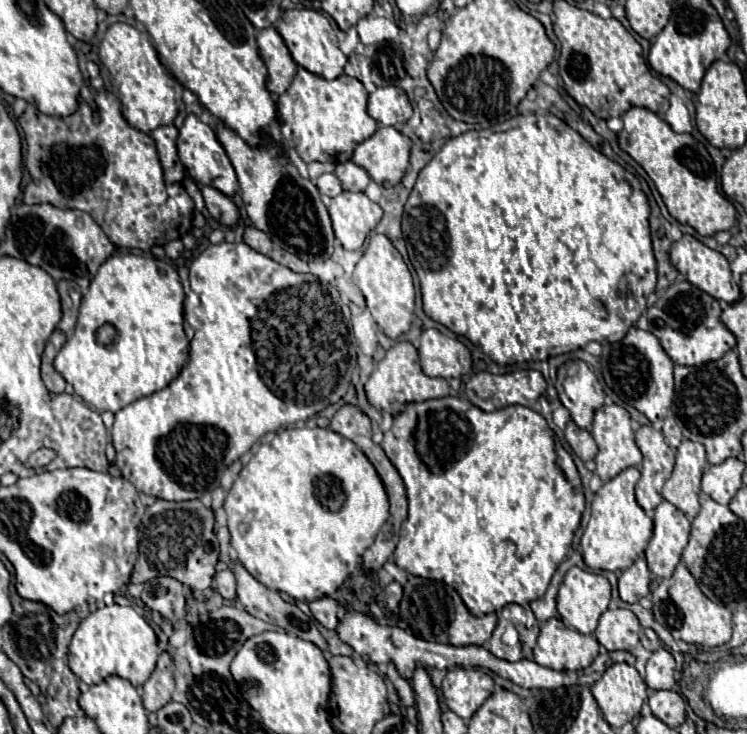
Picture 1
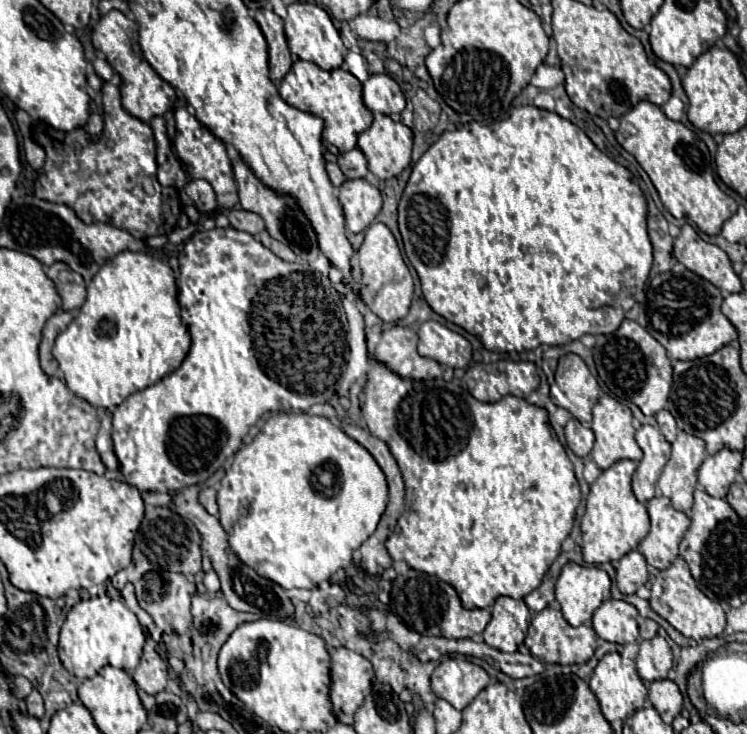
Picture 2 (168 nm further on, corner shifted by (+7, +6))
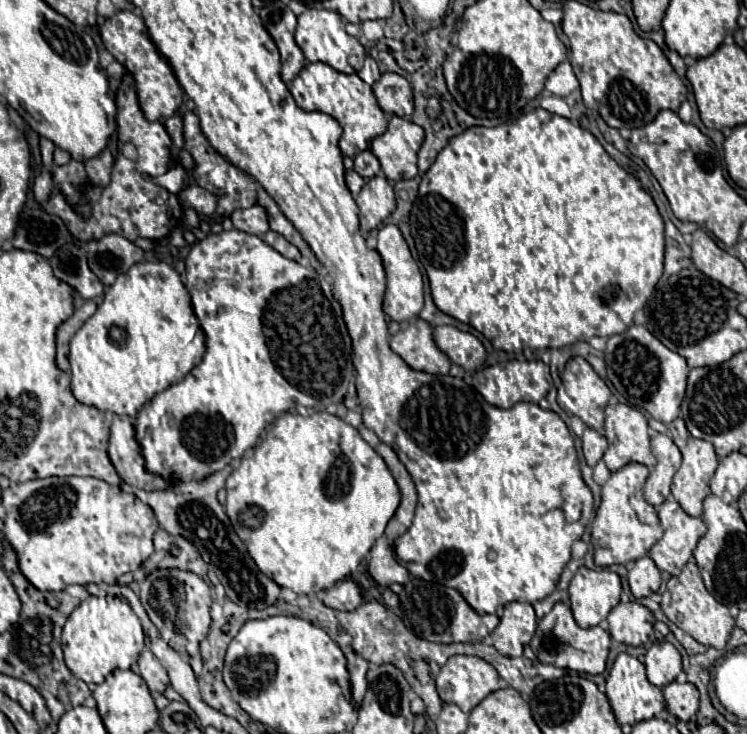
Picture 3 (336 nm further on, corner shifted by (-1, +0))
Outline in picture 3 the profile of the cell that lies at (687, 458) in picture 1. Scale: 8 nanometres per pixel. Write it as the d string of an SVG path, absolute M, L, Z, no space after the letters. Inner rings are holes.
M691 438L683 448L681 468L673 476L671 494L689 516L703 514L703 500L711 494L709 480L717 468L713 444Z

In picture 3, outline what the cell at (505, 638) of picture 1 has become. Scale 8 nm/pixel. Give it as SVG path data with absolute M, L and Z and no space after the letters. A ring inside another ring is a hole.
M509 602L499 626L491 632L493 646L503 656L523 656L523 646L531 641L537 628L537 618L531 604Z

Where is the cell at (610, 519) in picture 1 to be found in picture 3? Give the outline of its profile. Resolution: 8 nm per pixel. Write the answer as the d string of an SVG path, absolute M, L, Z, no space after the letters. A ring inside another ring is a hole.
M627 464L621 470L613 472L611 478L601 488L601 504L591 530L591 544L595 548L595 564L605 568L613 564L635 562L651 550L651 546L663 536L657 512L643 498L643 484L649 476L649 470L643 464Z

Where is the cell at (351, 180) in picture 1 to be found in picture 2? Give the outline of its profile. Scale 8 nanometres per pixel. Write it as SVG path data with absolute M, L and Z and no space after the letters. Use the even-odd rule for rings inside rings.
M353 148L345 154L339 154L339 162L337 162L343 170L343 174L347 178L365 178L369 168L367 168L367 158L359 148Z

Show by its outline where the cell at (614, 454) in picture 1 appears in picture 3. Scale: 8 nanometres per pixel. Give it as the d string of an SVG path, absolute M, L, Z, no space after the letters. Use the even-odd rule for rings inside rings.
M615 404L605 408L605 436L609 448L603 462L611 472L639 462L647 468L657 464L649 448L649 426L640 410L627 404Z

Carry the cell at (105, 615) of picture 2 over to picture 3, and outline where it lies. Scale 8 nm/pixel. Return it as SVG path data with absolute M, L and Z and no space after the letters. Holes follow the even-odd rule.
M87 596L67 618L63 626L63 652L67 668L87 684L101 684L101 676L115 668L129 670L145 646L145 634L137 614L119 598Z

